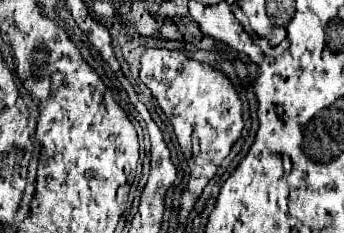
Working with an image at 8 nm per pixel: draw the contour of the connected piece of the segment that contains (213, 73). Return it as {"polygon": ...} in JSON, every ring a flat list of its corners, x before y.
{"polygon":[[147,49,143,53,141,81,151,89,163,113,173,123,177,141,191,167,191,191,199,197,221,161,229,155,233,143,241,137,243,105,239,93,223,71,171,49]]}

